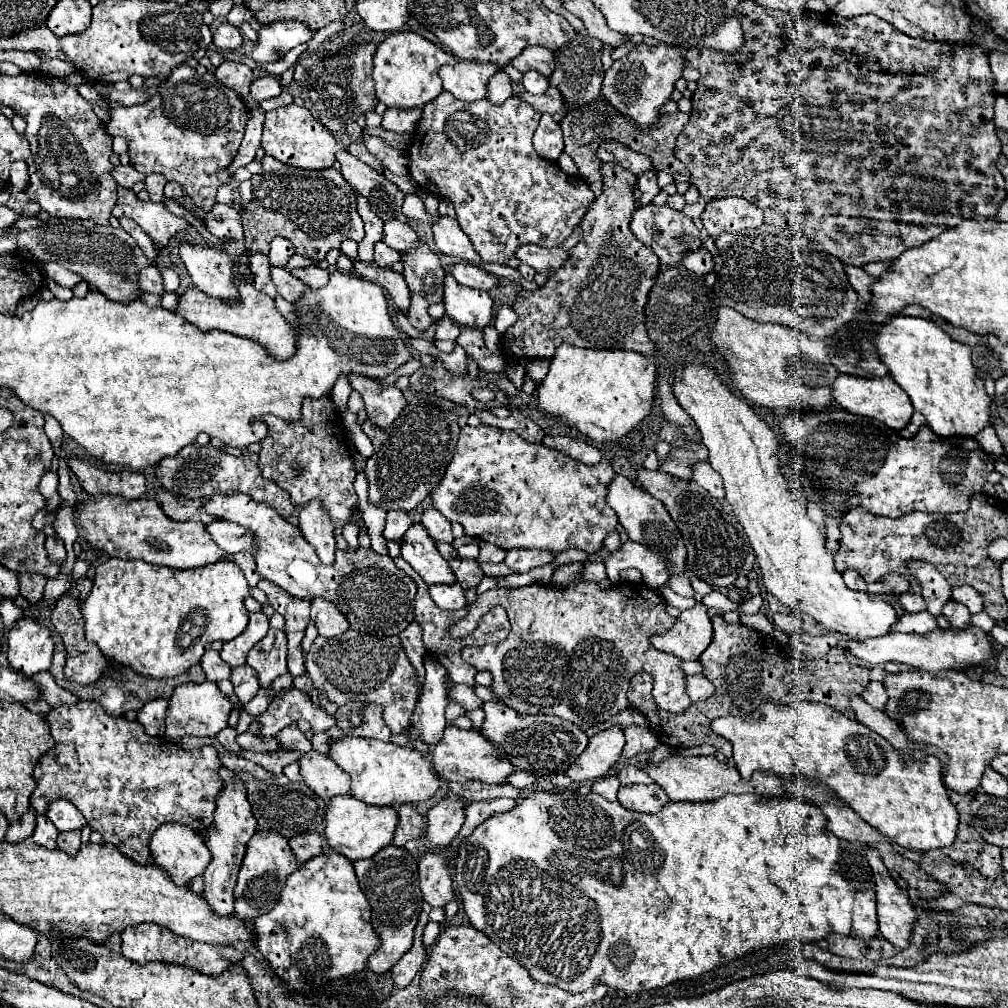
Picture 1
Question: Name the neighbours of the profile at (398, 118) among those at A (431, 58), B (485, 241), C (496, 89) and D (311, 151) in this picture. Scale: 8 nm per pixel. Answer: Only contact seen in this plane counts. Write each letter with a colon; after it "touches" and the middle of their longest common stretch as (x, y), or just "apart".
A: touches (405, 108)
B: touches (418, 120)
C: apart
D: apart

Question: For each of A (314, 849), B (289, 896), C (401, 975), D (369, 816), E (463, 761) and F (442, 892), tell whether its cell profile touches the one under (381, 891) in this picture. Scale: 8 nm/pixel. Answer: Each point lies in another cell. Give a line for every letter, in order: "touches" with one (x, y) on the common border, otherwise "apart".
A: apart
B: touches (370, 912)
C: touches (413, 938)
D: touches (374, 854)
E: apart
F: touches (419, 881)

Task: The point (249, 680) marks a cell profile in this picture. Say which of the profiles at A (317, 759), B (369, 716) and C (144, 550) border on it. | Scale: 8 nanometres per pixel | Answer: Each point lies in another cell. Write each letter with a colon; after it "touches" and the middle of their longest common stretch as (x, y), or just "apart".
A: apart
B: apart
C: apart

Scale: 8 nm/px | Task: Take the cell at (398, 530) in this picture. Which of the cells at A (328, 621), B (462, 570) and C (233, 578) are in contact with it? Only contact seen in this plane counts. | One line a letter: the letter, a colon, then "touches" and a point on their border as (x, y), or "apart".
A: apart
B: apart
C: apart

